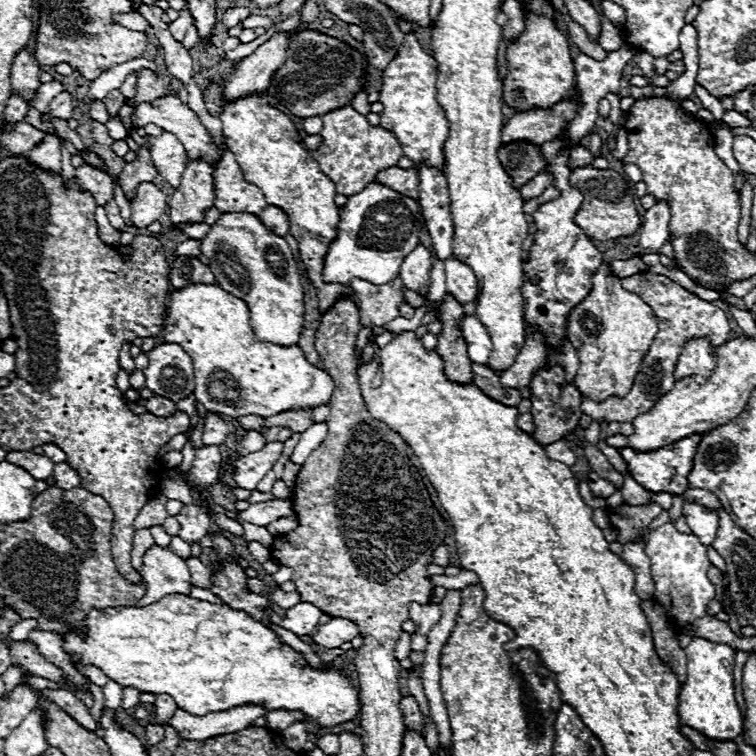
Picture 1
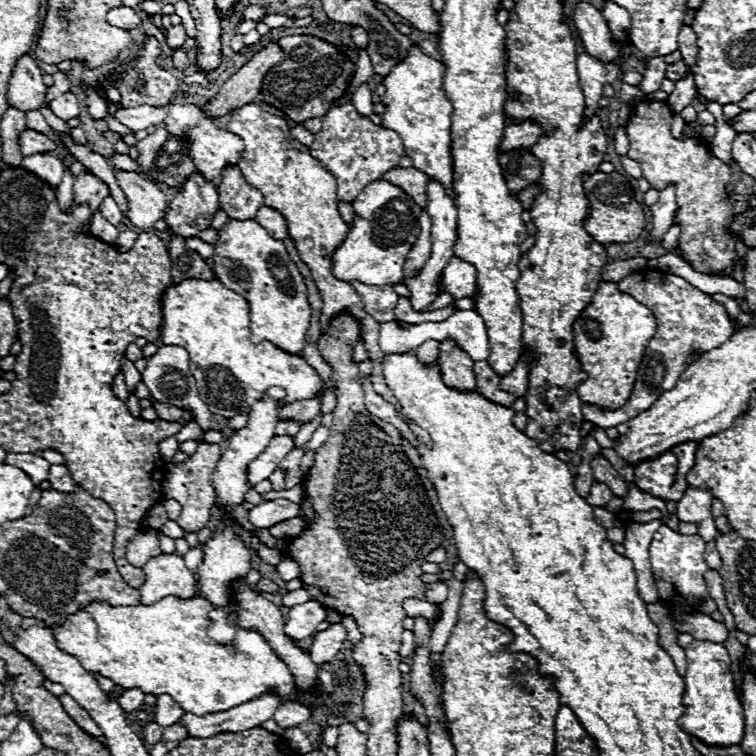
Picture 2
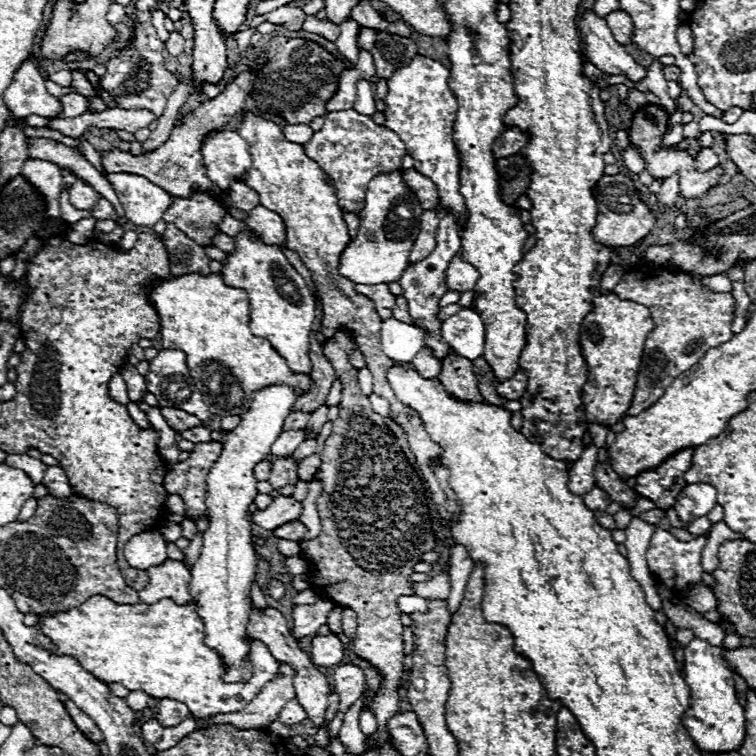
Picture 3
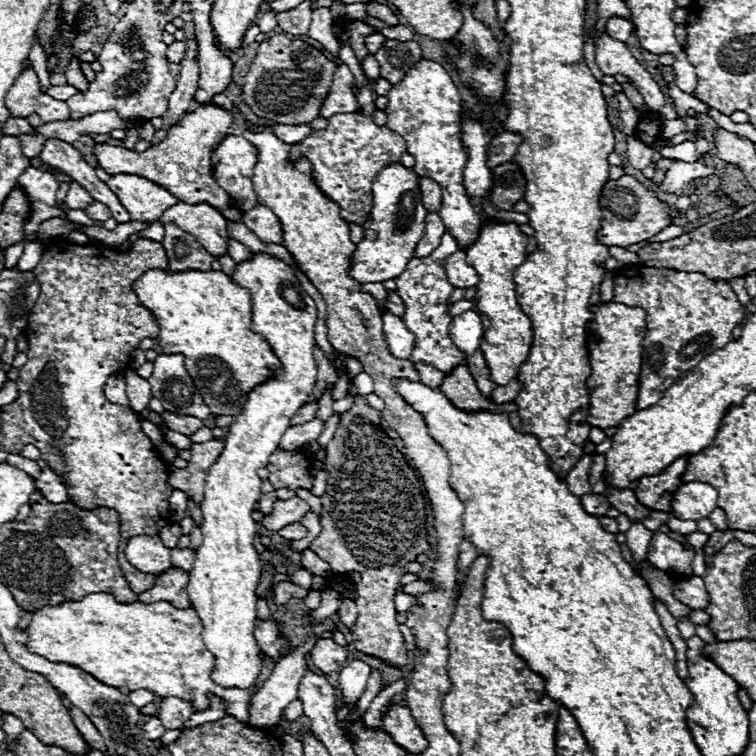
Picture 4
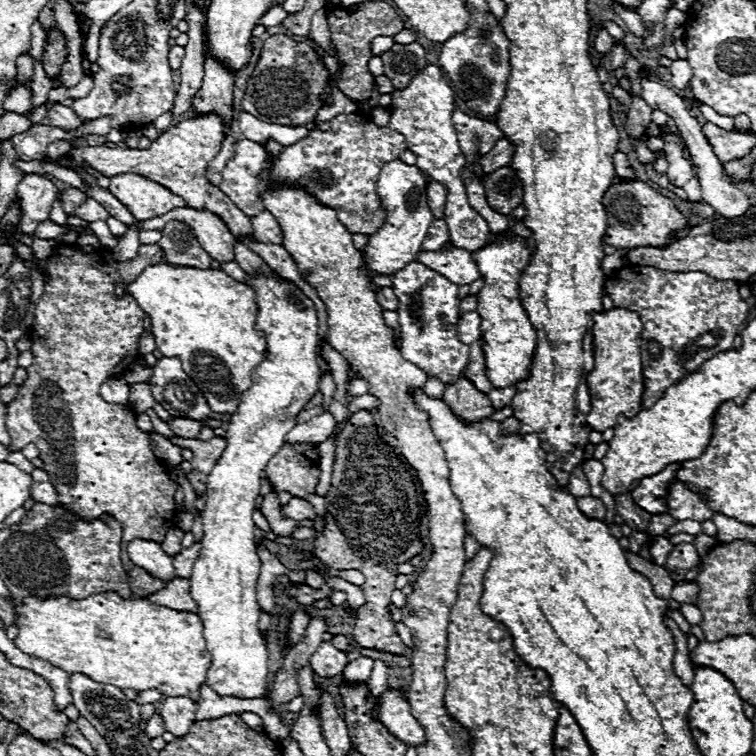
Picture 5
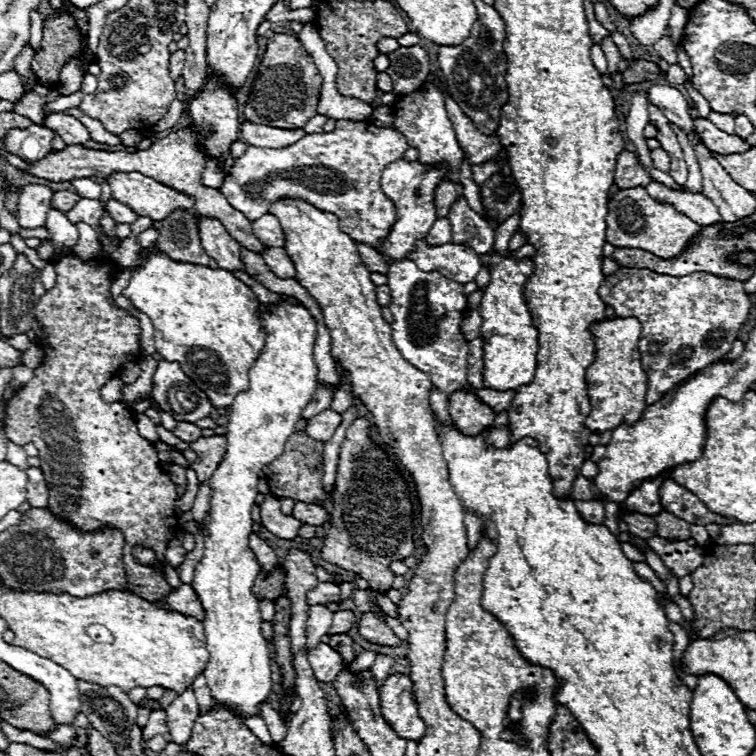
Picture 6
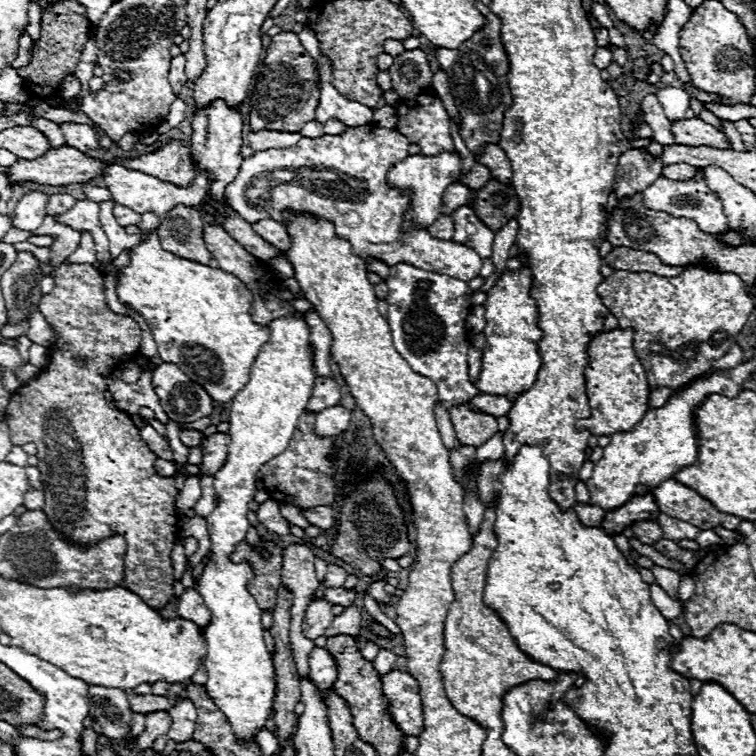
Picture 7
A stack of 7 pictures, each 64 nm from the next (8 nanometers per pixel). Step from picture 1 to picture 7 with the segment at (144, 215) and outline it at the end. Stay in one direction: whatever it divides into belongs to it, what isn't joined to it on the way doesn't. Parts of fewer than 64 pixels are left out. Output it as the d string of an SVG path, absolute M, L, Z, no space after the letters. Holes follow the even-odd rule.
M118 164L110 166L104 174L104 182L108 186L108 190L112 192L114 196L114 202L122 204L122 206L128 206L128 208L134 208L134 212L138 214L144 214L144 212L154 212L158 218L166 216L166 212L170 212L170 208L178 206L178 204L190 204L190 206L198 206L202 202L202 196L204 192L208 190L208 186L212 184L212 180L208 178L206 172L200 172L194 180L194 186L190 188L178 188L174 184L168 184L168 182L162 182L154 176L148 176L140 170L126 170Z

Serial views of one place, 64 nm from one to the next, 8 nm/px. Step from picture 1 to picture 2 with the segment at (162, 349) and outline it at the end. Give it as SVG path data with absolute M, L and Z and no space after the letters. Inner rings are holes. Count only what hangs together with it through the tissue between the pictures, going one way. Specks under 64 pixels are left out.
M160 346L156 350L156 354L148 358L148 366L142 372L142 380L148 386L154 400L166 402L166 404L172 404L172 406L178 406L178 408L188 406L196 416L196 424L204 432L210 428L212 414L210 414L208 406L198 398L198 388L196 388L194 376L190 374L190 356L182 346Z

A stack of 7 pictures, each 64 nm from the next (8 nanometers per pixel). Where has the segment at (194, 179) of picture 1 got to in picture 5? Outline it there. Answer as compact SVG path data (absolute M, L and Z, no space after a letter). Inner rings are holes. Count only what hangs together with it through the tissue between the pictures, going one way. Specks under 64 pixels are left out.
M190 206L174 208L174 210L166 212L166 216L158 216L154 220L140 222L140 230L162 230L166 226L166 222L170 222L170 220L186 222L186 226L190 226L190 230L198 236L198 242L202 244L202 248L206 248L206 252L210 252L210 256L214 260L218 260L218 262L234 260L232 246L234 246L236 238L232 236L232 232L224 224L224 220L208 210L196 210ZM46 220L38 225L34 236L45 240L58 240L63 233L62 227L50 220Z

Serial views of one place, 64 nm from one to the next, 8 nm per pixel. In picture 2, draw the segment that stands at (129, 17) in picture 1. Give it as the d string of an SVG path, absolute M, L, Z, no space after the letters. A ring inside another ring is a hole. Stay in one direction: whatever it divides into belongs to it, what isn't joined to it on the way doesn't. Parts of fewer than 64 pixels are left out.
M130 7L113 8L107 14L109 24L122 29L134 29L141 25L143 19Z

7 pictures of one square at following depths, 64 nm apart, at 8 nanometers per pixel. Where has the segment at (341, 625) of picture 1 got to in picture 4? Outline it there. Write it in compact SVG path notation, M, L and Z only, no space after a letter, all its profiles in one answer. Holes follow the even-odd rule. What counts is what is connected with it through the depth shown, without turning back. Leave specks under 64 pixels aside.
M320 638L310 652L310 658L322 672L336 672L346 662L346 648L336 644L332 638Z

